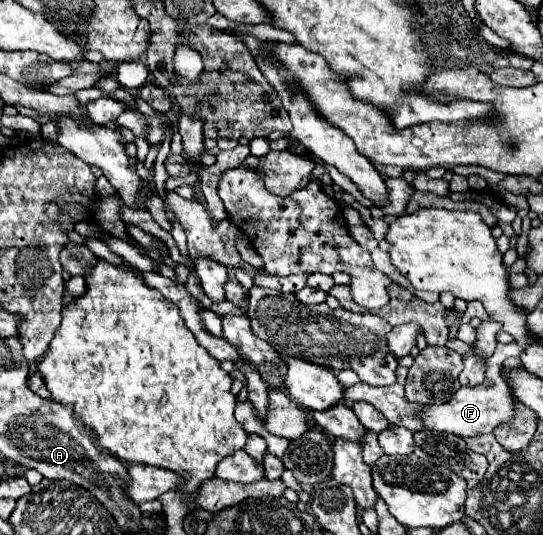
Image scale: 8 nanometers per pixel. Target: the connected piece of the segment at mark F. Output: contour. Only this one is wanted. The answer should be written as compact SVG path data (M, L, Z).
M498 343L496 349L487 359L487 381L481 387L461 387L449 403L439 405L423 405L417 417L423 423L423 429L453 433L459 437L477 437L483 433L491 433L501 421L509 421L513 417L513 399L509 395L509 387L501 377L501 366L510 356L519 357L523 349L515 343Z

